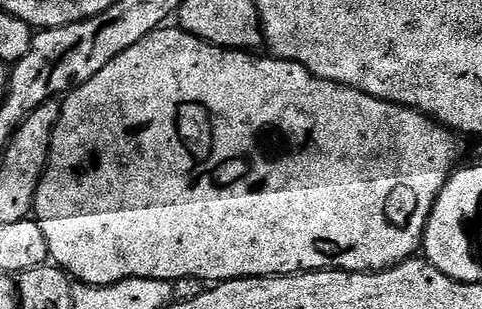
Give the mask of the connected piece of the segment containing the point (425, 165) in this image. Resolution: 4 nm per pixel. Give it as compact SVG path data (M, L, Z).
M166 25L157 31L147 33L147 37L143 37L143 41L139 41L136 45L131 45L131 49L119 53L119 57L115 57L115 61L111 61L111 65L103 65L103 69L99 69L99 73L95 73L95 77L91 77L91 81L74 87L68 95L64 96L61 103L61 116L51 141L49 163L45 167L37 196L33 202L33 215L39 229L43 229L43 237L47 237L49 257L56 266L60 267L66 275L72 277L76 282L87 285L115 285L119 281L127 281L135 277L168 279L170 281L176 281L183 277L195 277L212 285L225 283L229 279L250 279L264 275L290 275L300 271L331 271L334 269L339 271L382 271L384 267L394 267L396 263L403 263L418 254L425 238L425 226L429 220L431 209L450 175L458 166L457 143L453 140L456 139L454 132L450 131L448 127L442 127L440 123L436 123L429 116L424 115L421 111L416 111L413 107L404 107L401 103L389 103L385 99L376 99L354 87L320 79L298 63L261 54L248 51L226 51L224 47L204 43L199 37L181 30L180 26Z

